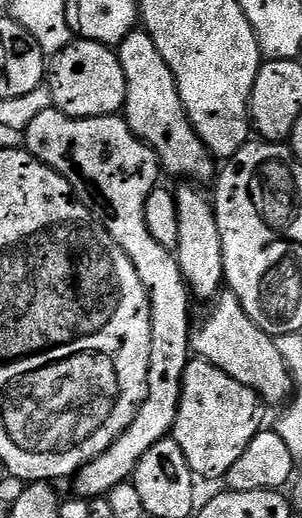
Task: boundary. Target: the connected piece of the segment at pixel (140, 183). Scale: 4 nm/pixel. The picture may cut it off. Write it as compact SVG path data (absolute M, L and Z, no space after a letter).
M49 108L41 114L36 115L35 119L31 119L31 123L24 131L25 143L24 148L30 153L32 157L37 157L47 167L51 167L59 175L63 175L63 179L67 179L69 186L73 188L73 192L77 200L83 202L87 208L92 209L93 216L100 221L102 227L106 229L111 235L111 239L115 239L115 243L119 247L123 247L123 251L127 255L127 259L131 259L131 263L135 263L135 271L139 271L139 279L143 279L143 287L149 293L149 306L151 307L151 351L149 355L149 386L146 389L146 395L141 406L137 409L137 414L132 423L123 430L115 439L115 443L111 443L111 447L107 447L107 451L103 451L103 455L99 455L95 460L87 462L81 468L80 472L76 474L75 482L77 481L77 489L75 489L76 496L86 499L95 497L104 497L110 493L112 489L119 483L130 480L133 472L137 469L139 459L143 459L143 455L147 455L147 451L151 451L151 447L155 447L155 443L166 440L173 432L173 424L175 423L175 415L179 407L179 399L181 398L181 380L183 379L183 371L189 366L191 360L191 324L189 325L189 301L191 302L191 294L188 285L185 284L181 268L177 262L176 256L170 250L164 249L160 243L151 236L151 231L147 231L147 221L145 219L145 208L147 207L147 195L151 195L153 189L158 188L159 181L157 181L157 173L159 174L159 162L156 153L153 152L148 143L141 140L133 134L133 129L129 122L125 120L124 116L114 115L112 117L69 117L65 113L60 113L58 109Z

